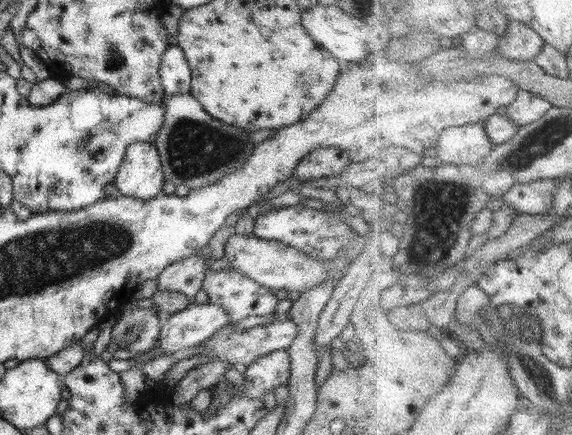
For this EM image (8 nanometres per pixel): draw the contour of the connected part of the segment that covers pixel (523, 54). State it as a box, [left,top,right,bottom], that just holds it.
[497,20,546,62]

